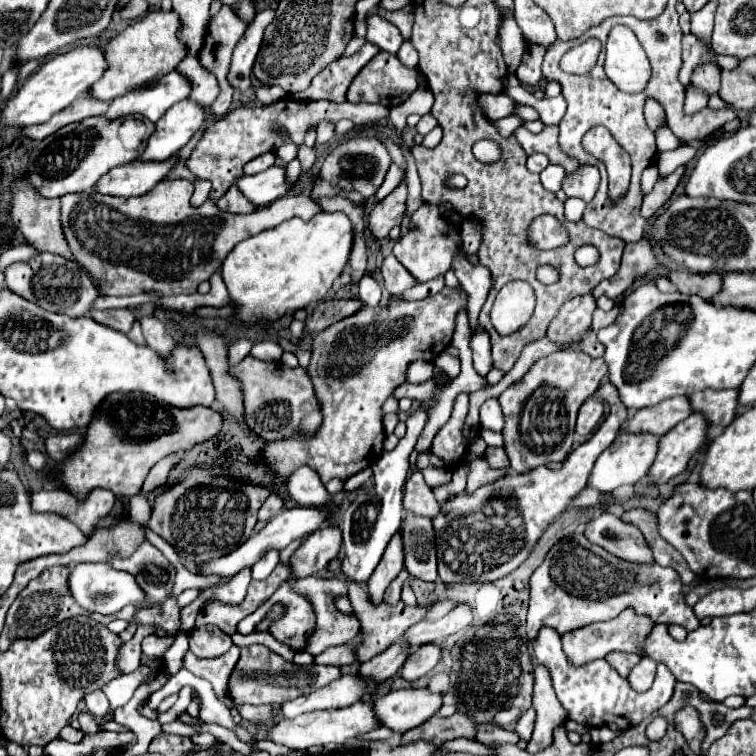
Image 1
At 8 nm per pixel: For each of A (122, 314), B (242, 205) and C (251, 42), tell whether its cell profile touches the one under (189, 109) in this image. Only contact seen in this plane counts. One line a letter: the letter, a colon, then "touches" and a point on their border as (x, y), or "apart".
A: apart
B: apart
C: apart

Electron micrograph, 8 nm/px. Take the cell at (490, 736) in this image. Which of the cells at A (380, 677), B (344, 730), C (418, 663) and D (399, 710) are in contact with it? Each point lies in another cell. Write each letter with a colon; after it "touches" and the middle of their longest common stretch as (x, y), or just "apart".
A: apart
B: apart
C: apart
D: apart

